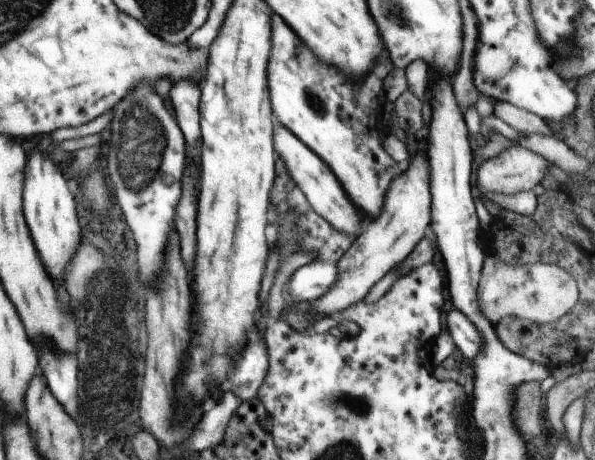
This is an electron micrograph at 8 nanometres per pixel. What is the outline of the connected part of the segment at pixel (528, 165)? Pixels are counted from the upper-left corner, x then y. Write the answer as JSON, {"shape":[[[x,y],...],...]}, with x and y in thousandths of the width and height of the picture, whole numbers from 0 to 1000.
{"shape":[[[867,311],[837,339],[815,348],[802,367],[802,398],[815,420],[862,424],[879,413],[894,413],[906,400],[913,383],[923,374],[919,361],[926,357],[909,337],[896,333]]]}

